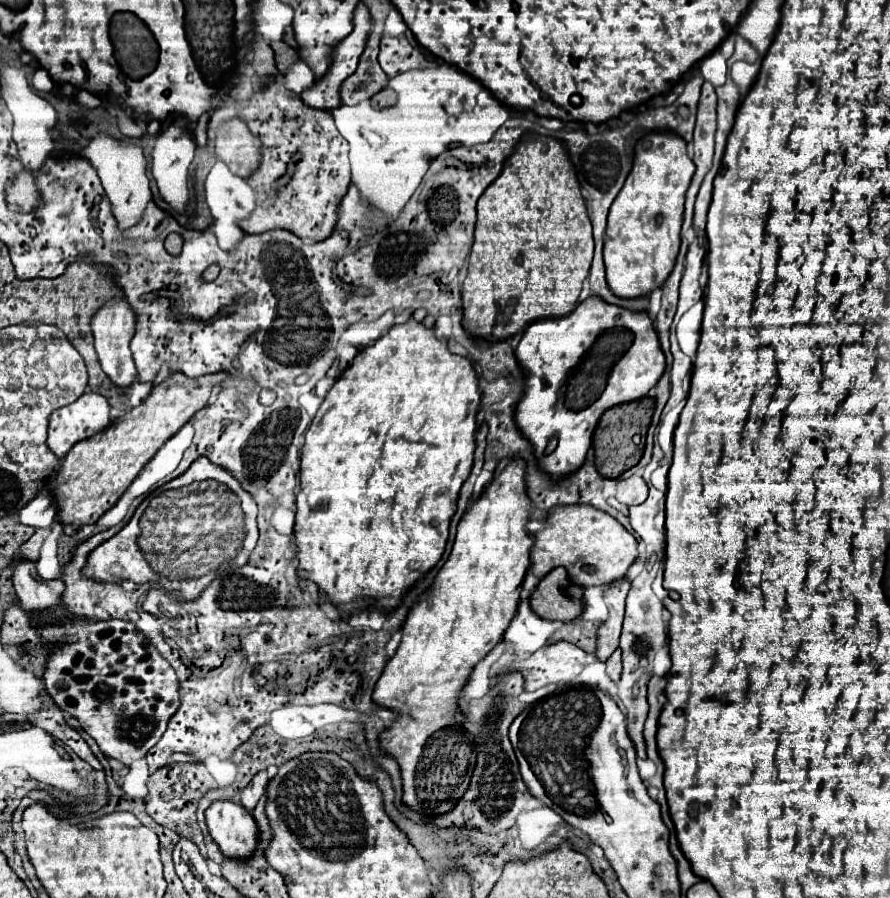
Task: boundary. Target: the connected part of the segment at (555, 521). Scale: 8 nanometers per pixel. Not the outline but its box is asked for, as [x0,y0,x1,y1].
[531,505,637,585]

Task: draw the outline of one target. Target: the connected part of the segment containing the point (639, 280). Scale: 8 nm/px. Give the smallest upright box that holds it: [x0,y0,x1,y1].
[603,133,695,299]

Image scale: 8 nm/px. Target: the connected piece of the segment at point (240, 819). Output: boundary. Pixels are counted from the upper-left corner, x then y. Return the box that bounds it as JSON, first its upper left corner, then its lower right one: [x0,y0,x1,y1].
[205,801,259,861]

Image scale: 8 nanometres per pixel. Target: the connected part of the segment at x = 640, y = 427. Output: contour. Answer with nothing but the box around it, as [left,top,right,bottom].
[593,397,655,479]

